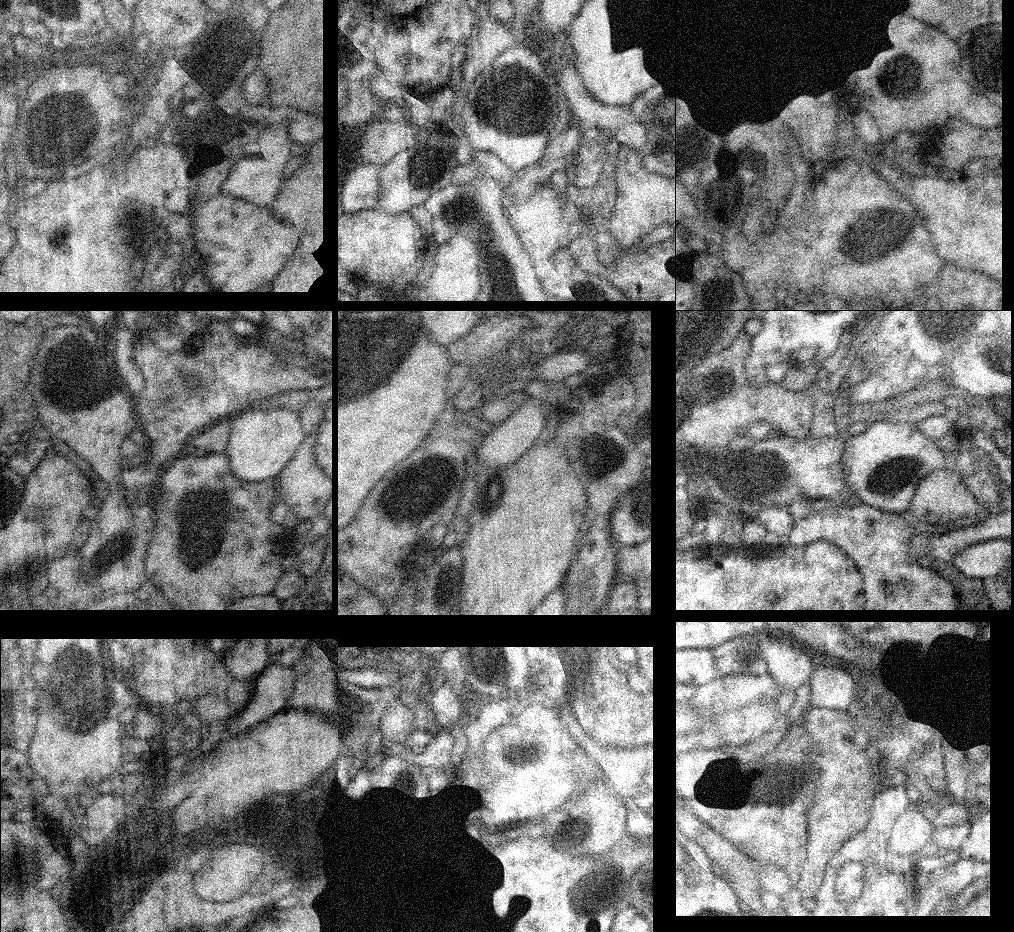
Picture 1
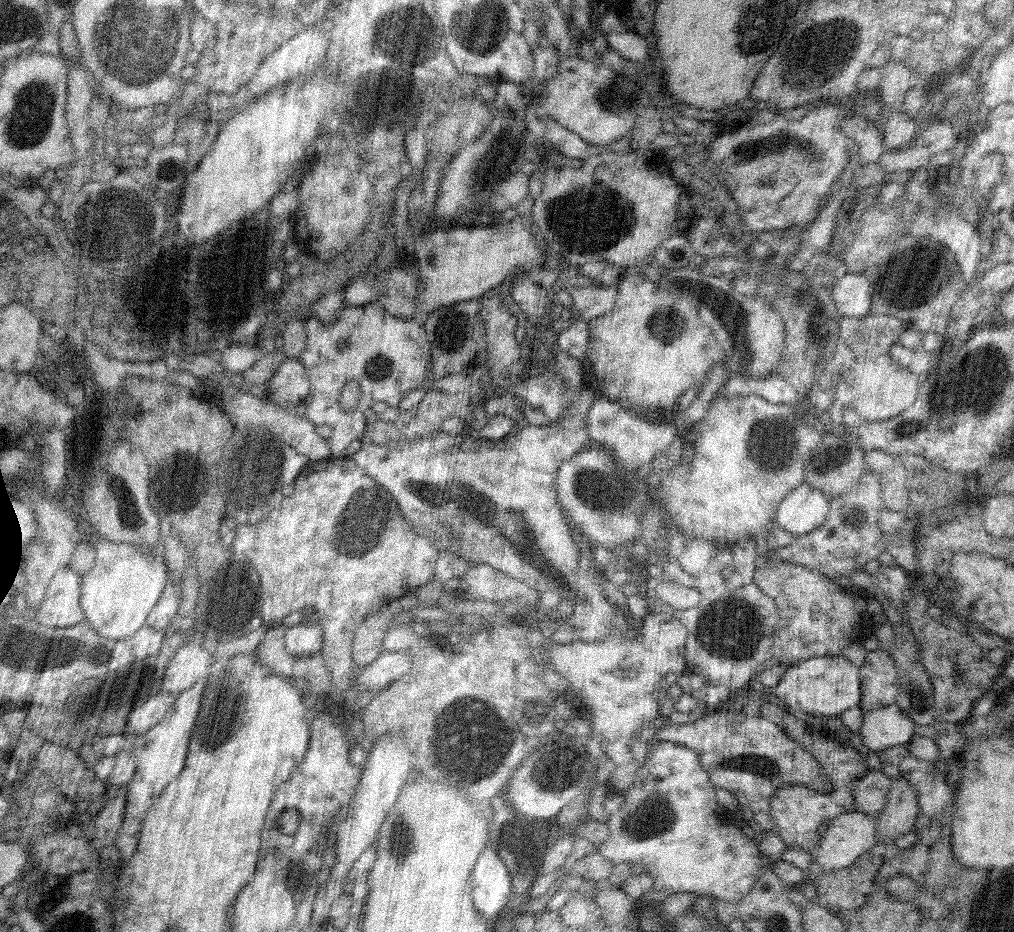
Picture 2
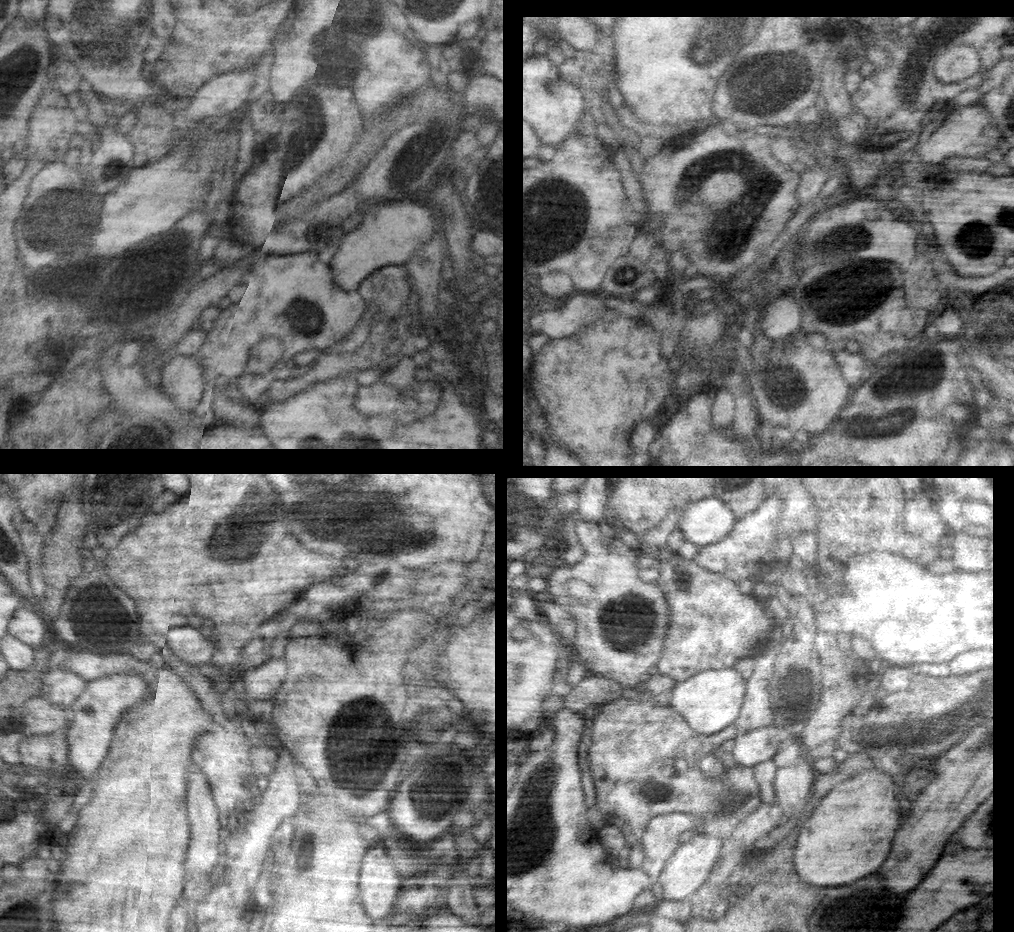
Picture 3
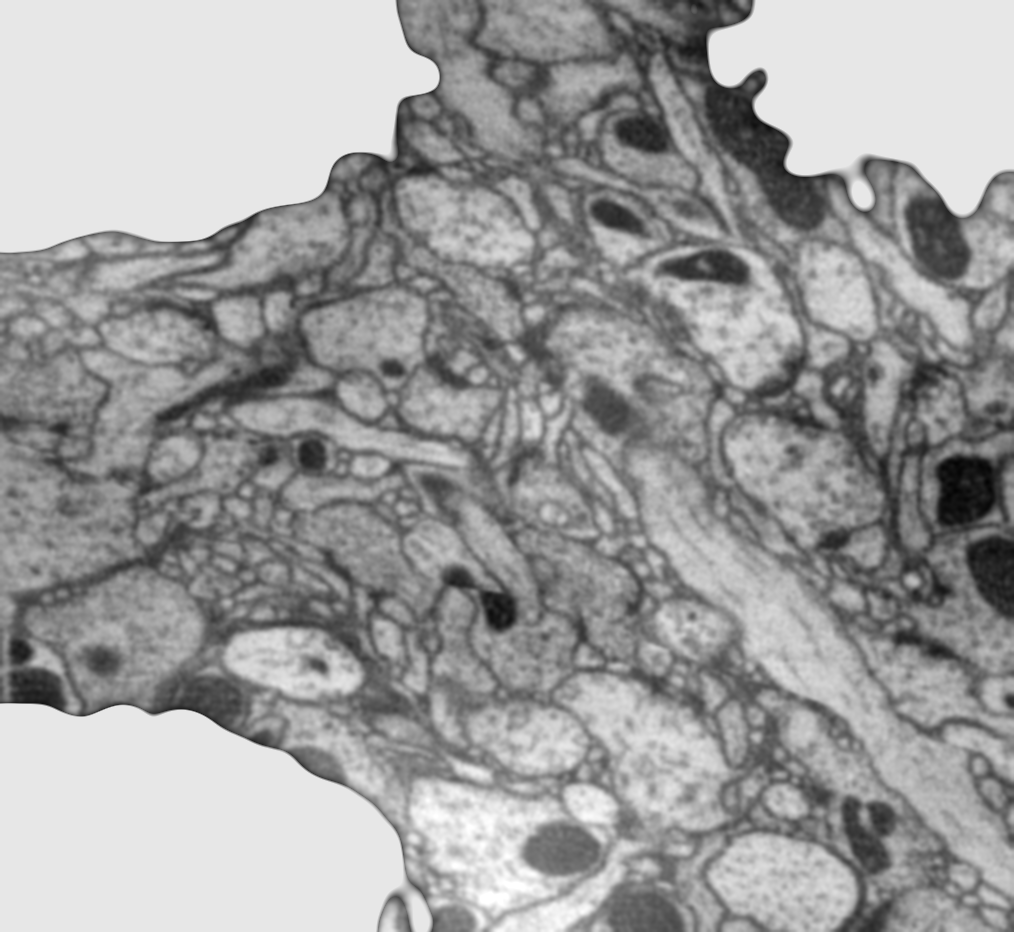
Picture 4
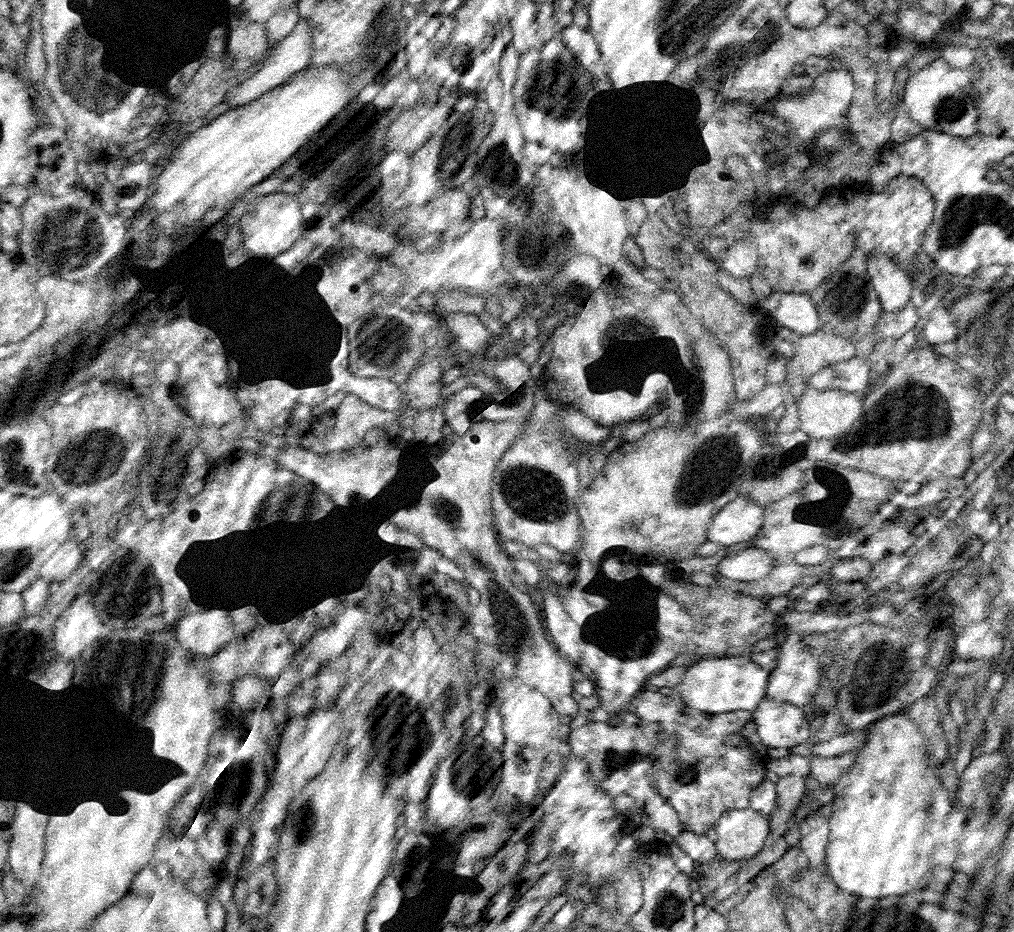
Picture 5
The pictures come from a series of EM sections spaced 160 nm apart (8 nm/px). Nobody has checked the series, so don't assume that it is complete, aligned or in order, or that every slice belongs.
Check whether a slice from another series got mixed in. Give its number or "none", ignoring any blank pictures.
4

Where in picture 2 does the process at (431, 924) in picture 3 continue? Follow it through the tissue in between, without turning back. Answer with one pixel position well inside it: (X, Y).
(581, 912)

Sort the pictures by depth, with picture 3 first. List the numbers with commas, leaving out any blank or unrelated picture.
3, 2, 5, 1

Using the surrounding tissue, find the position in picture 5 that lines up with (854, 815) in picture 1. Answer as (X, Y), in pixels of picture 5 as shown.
(998, 439)

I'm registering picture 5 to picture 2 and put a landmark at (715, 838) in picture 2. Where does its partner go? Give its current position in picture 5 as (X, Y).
(616, 832)

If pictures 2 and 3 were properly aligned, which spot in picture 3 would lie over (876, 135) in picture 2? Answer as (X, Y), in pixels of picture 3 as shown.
(820, 166)

